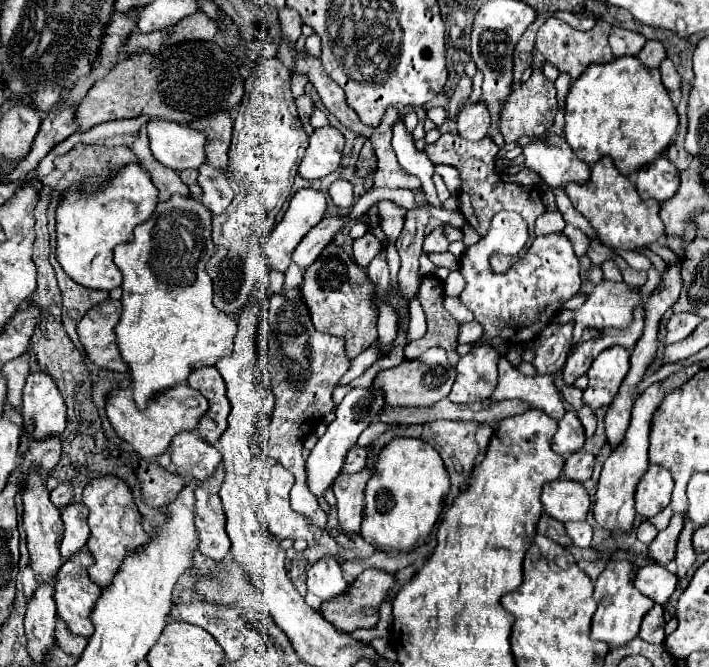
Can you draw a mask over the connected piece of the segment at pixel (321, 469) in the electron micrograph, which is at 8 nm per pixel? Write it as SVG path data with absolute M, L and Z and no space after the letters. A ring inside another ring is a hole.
M355 388L351 390L343 402L337 406L335 414L337 418L327 426L327 432L317 440L315 448L311 450L307 462L305 462L305 470L307 470L307 486L311 490L311 494L319 500L323 498L325 490L333 484L333 480L337 478L337 474L343 470L343 462L345 462L345 456L347 452L357 444L357 438L359 434L371 424L375 422L375 418L379 416L379 412L383 410L385 406L385 398L383 398L383 392L381 390L365 390L365 388Z

